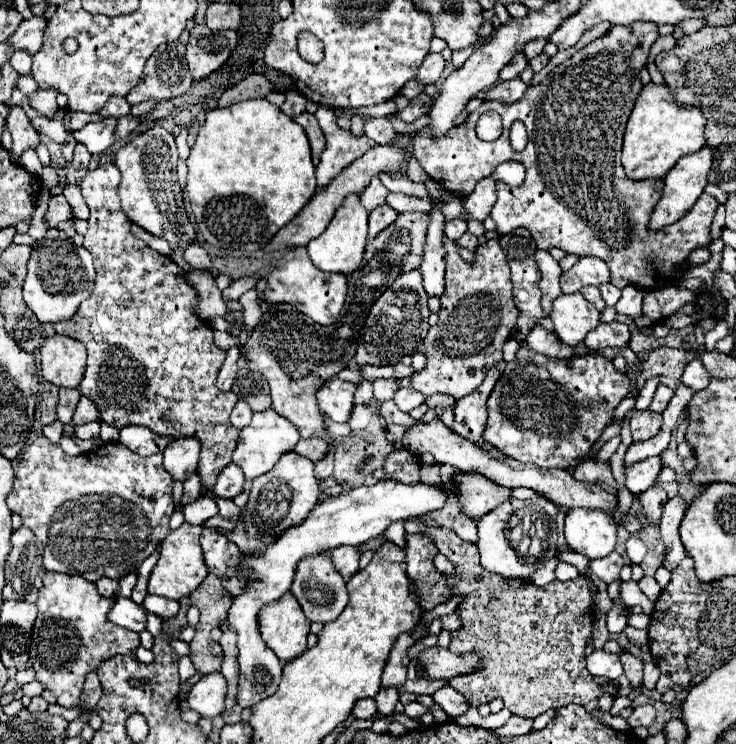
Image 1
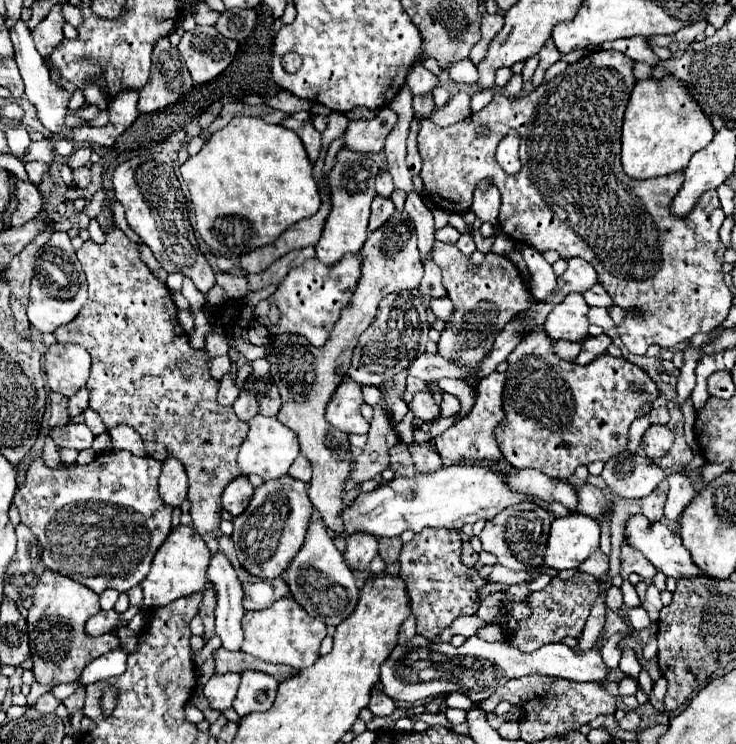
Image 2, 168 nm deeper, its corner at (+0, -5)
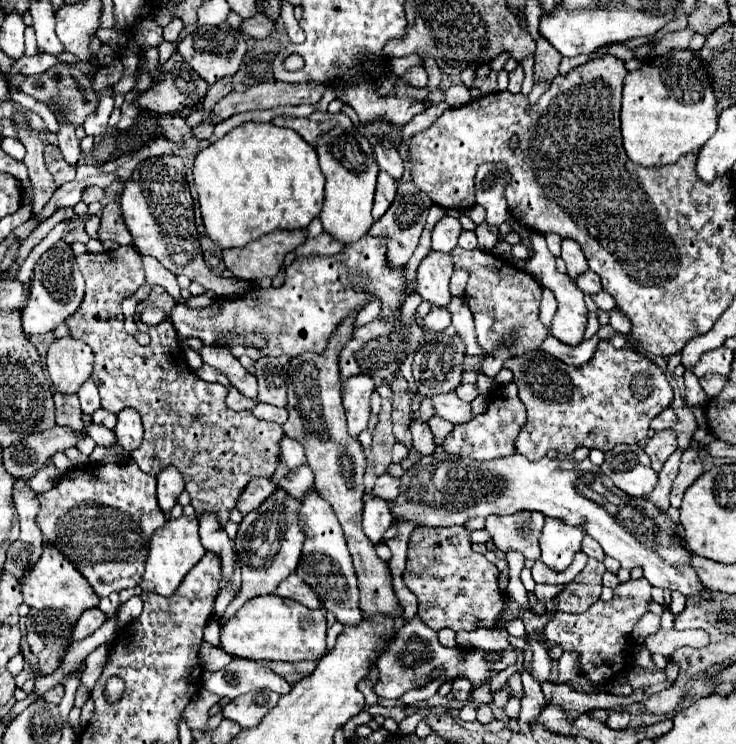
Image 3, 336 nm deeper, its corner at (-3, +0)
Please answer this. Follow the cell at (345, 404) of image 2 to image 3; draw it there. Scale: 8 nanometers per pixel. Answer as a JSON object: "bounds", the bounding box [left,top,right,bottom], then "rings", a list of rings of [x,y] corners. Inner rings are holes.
{"bounds":[343,376,375,438],"rings":[[[351,376],[343,380],[343,406],[347,412],[347,430],[353,438],[357,438],[369,422],[371,410],[369,410],[369,398],[375,390],[375,380],[371,376]]]}

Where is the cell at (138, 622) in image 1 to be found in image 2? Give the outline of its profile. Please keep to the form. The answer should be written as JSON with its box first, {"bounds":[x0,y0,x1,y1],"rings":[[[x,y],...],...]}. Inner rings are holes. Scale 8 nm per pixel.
{"bounds":[86,609,122,635],"rings":[[[110,609],[110,611],[100,611],[98,615],[94,615],[94,617],[88,619],[88,623],[86,623],[88,635],[108,633],[108,631],[116,629],[116,625],[118,625],[120,619],[122,619],[122,615],[120,615],[118,611],[114,611],[114,609]]]}

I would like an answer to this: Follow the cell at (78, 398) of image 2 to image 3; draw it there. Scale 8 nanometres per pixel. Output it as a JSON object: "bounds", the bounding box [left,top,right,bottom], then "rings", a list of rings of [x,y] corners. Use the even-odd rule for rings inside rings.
{"bounds":[77,380,101,414],"rings":[[[87,380],[87,382],[81,386],[81,390],[77,392],[77,396],[79,396],[79,400],[81,400],[81,410],[83,410],[85,414],[93,414],[95,410],[101,408],[99,392],[97,392],[93,380]]]}

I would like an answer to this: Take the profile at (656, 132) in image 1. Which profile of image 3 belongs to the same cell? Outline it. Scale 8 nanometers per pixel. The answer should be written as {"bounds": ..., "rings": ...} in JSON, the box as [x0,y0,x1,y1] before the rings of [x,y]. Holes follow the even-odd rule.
{"bounds":[621,50,719,166],"rings":[[[673,50],[665,56],[647,60],[639,70],[627,72],[623,80],[623,102],[621,102],[621,130],[623,146],[627,156],[639,166],[663,166],[677,162],[679,156],[699,152],[701,146],[713,136],[717,128],[719,106],[701,58],[691,50]]]}

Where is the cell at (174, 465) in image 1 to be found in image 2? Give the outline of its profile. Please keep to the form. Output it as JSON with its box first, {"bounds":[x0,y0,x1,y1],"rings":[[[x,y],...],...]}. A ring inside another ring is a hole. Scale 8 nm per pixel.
{"bounds":[160,457,188,507],"rings":[[[170,457],[162,463],[162,475],[160,475],[160,497],[166,501],[166,505],[178,507],[186,495],[188,495],[188,475],[182,465],[182,461]]]}

